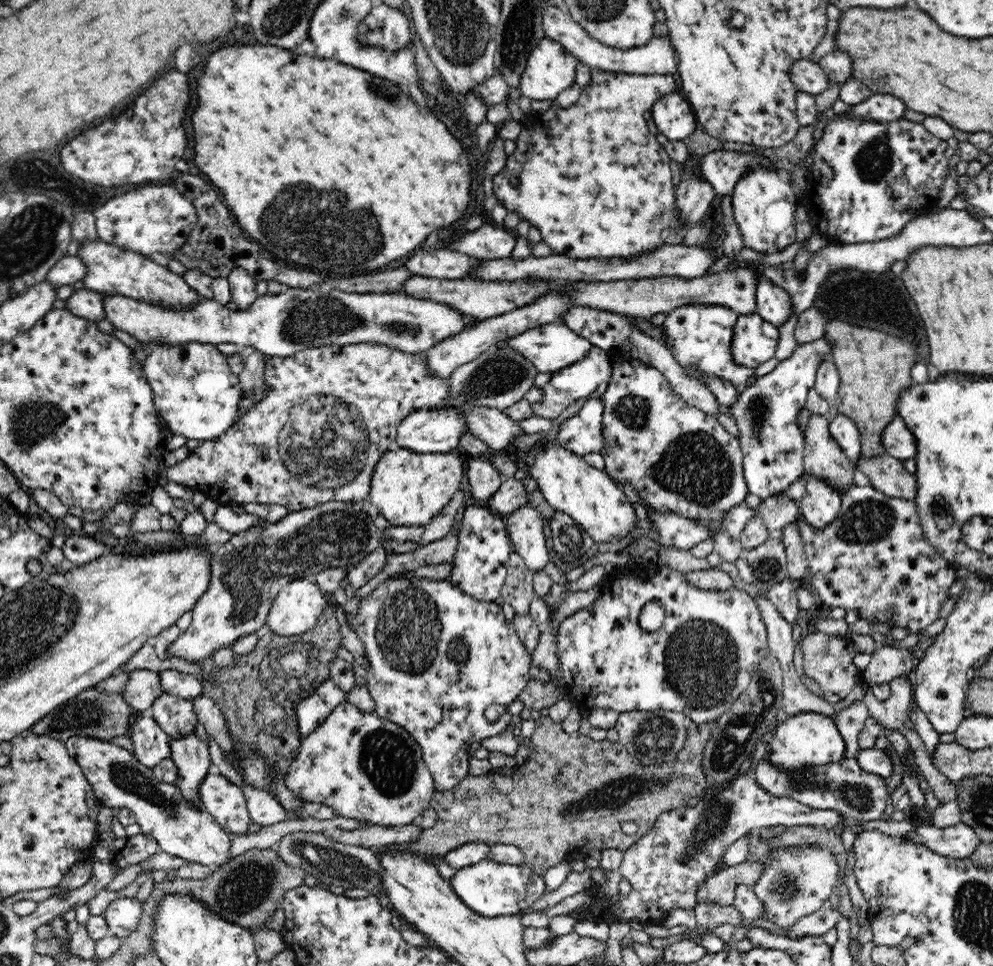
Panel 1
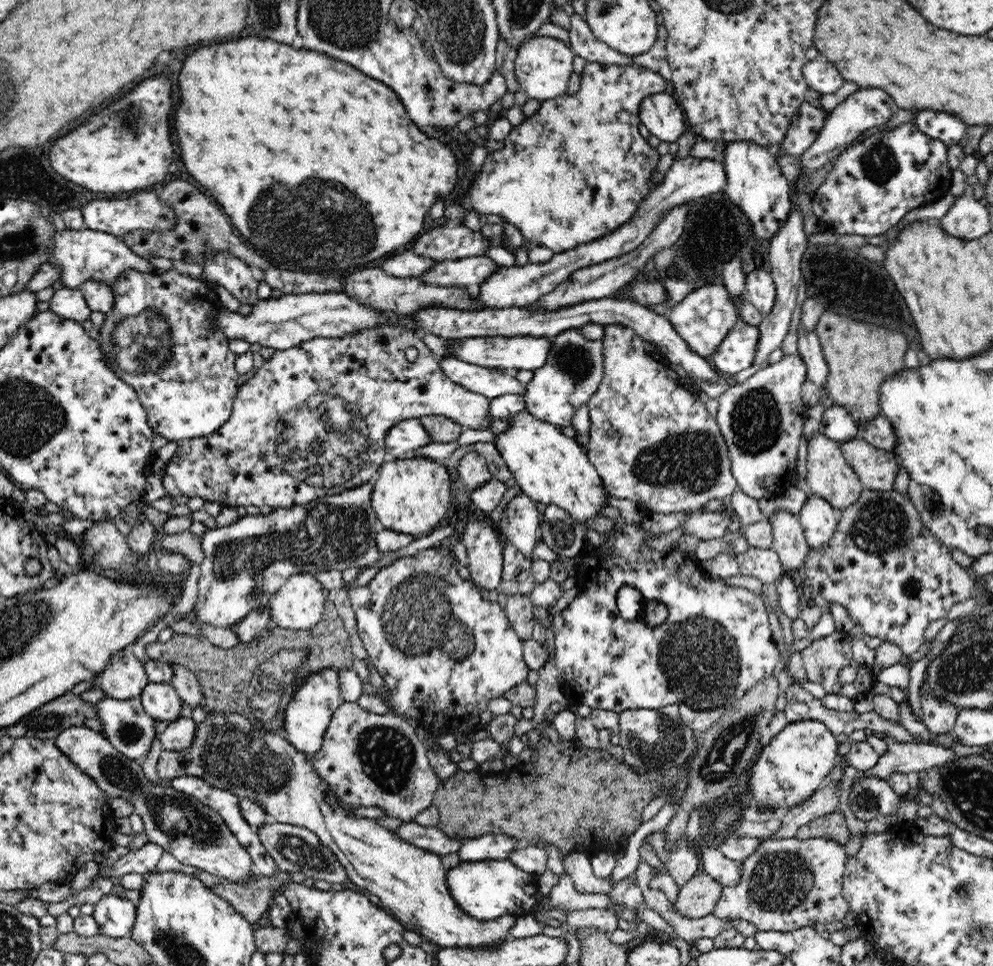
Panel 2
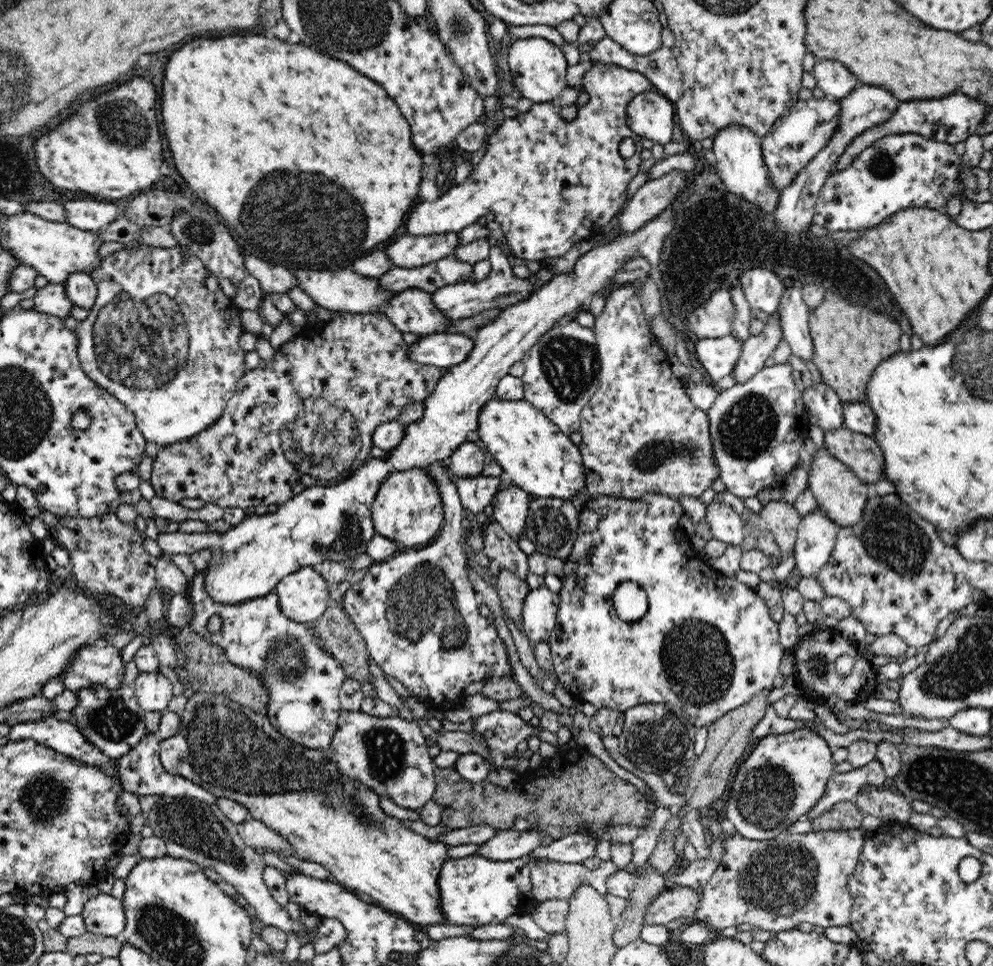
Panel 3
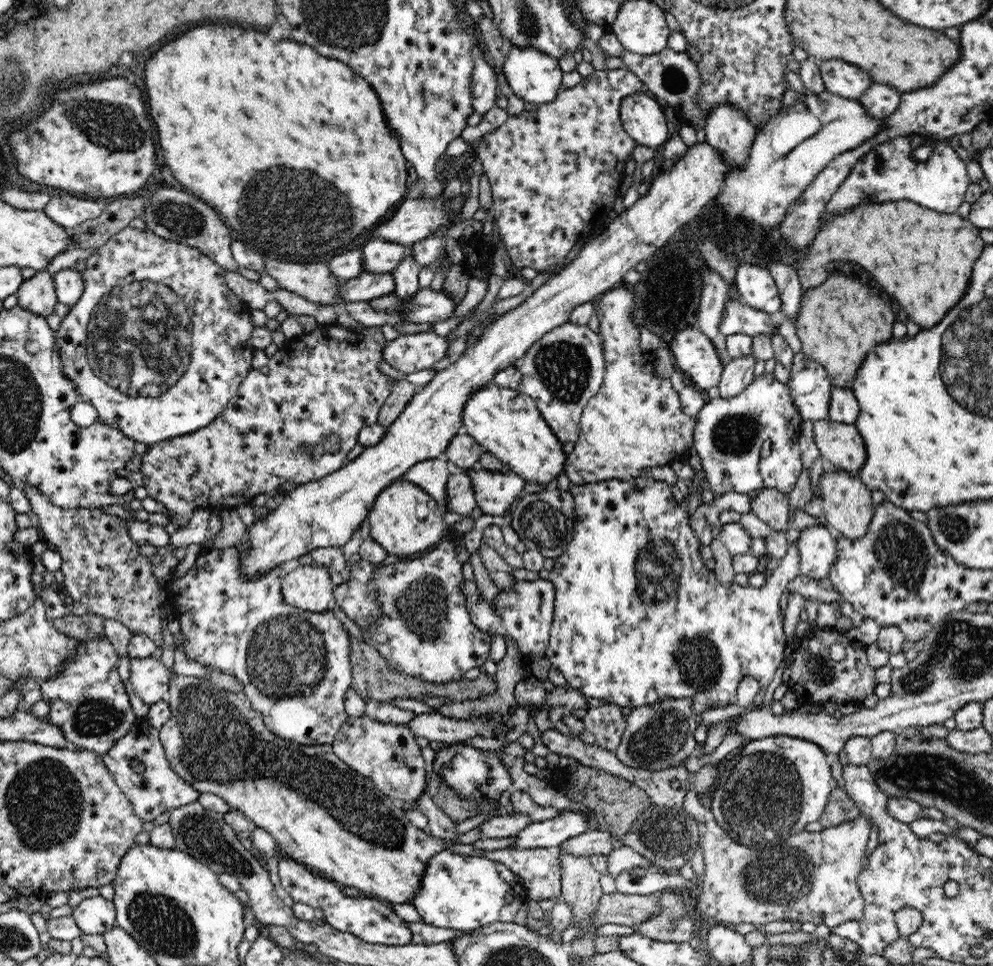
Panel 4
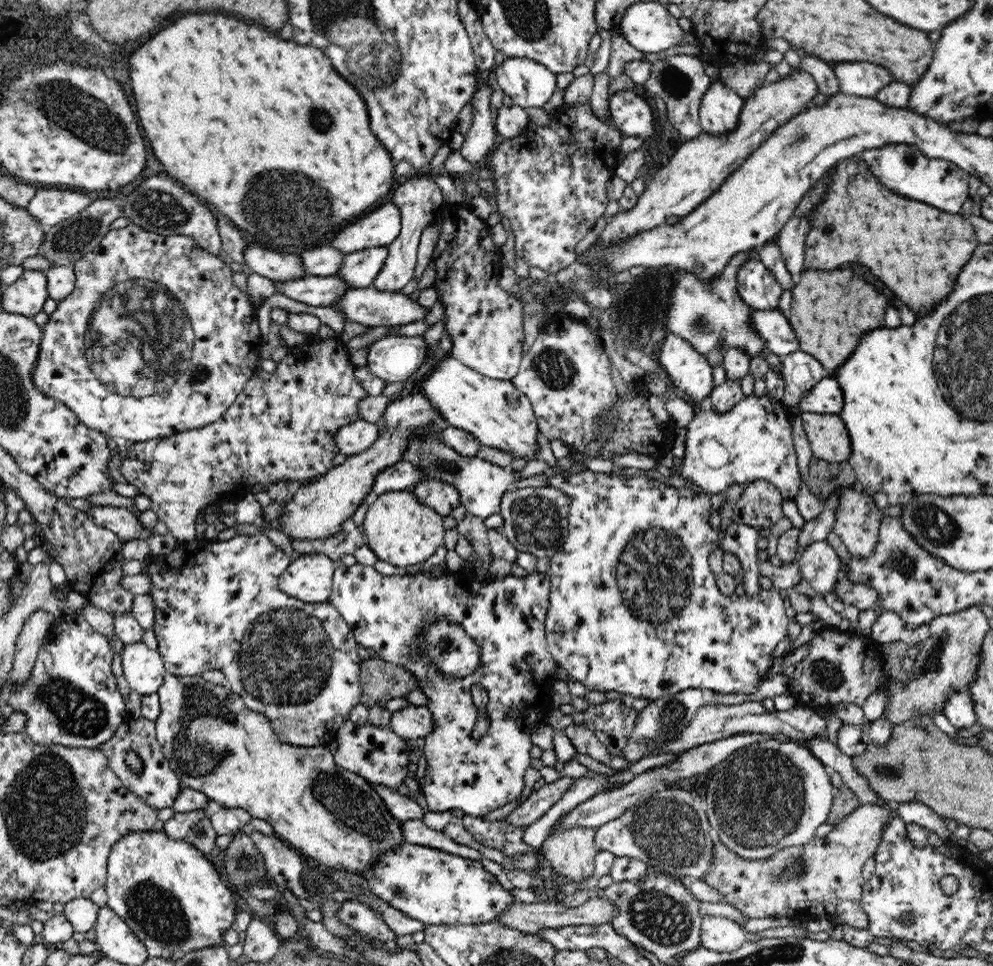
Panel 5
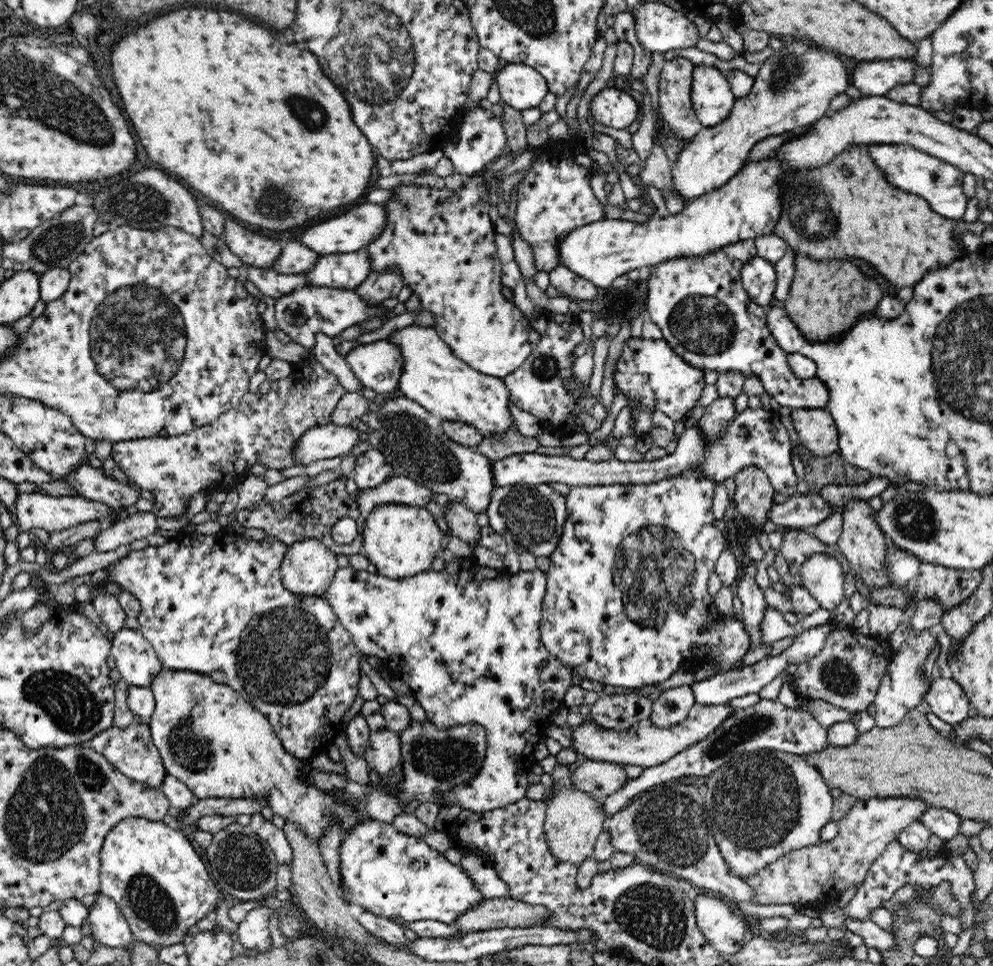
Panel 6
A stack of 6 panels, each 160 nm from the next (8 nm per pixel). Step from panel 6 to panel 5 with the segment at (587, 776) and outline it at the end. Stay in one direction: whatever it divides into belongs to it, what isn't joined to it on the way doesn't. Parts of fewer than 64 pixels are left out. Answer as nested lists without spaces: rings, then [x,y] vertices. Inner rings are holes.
[[[565,774],[553,783],[546,783],[542,788],[534,791],[514,811],[507,816],[507,821],[516,826],[527,826],[536,822],[546,810],[552,808],[562,795],[569,790],[578,778]]]

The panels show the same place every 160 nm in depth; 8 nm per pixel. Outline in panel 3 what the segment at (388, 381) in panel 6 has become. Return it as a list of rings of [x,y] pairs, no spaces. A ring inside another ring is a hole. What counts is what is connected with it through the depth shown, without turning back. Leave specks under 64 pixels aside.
[[[436,332],[419,336],[406,348],[406,357],[420,365],[437,369],[464,362],[472,350],[472,338],[464,334]]]

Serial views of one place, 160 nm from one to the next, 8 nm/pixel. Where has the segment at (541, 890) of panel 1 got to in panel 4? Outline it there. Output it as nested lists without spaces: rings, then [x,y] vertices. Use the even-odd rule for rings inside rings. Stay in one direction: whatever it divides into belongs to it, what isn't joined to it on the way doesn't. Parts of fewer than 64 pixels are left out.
[[[440,850],[428,860],[420,884],[421,888],[415,892],[408,904],[418,911],[424,923],[460,932],[477,930],[494,922],[514,922],[522,902],[528,899],[525,882],[504,864],[484,857],[454,854],[448,850]]]

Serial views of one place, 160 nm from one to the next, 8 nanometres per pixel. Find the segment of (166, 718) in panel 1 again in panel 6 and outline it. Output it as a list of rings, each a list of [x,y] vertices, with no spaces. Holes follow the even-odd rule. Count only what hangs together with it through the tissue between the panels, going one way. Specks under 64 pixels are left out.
[[[122,627],[114,632],[110,652],[110,660],[115,661],[122,680],[131,686],[150,687],[152,678],[163,668],[152,643],[138,629]]]

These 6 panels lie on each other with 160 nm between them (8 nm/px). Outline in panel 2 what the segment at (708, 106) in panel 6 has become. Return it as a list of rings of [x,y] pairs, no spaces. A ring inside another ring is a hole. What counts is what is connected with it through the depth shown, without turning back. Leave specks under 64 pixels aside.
[[[732,140],[726,142],[726,148],[722,153],[722,165],[726,171],[725,190],[728,196],[750,218],[754,234],[758,238],[771,240],[778,228],[786,222],[793,208],[790,201],[790,184],[771,148],[760,146],[750,140]]]

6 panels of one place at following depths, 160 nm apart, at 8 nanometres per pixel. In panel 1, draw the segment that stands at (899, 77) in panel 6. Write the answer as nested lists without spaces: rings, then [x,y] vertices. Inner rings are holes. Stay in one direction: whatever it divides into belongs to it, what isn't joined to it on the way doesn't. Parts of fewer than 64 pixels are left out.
[[[808,59],[796,61],[790,68],[790,77],[800,91],[813,95],[822,94],[830,86],[826,71]]]

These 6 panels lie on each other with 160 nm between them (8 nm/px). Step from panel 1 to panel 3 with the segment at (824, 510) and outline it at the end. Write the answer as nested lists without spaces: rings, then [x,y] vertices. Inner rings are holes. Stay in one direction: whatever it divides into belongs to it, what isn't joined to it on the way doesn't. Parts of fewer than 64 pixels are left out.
[[[820,508],[802,517],[793,551],[795,566],[802,576],[818,576],[822,567],[830,561],[840,529],[840,525]]]

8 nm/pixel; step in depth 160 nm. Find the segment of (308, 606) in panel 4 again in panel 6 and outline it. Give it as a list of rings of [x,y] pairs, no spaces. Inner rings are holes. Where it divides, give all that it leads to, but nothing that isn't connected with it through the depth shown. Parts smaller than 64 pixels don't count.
[[[304,538],[287,548],[280,566],[283,585],[294,594],[322,596],[339,569],[336,554],[317,538]]]

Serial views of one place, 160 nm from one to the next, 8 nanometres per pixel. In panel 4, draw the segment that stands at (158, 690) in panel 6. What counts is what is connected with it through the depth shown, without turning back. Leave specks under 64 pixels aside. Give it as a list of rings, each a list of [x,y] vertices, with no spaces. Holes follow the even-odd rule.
[[[166,621],[164,624],[164,631],[162,639],[164,639],[165,645],[162,648],[162,662],[168,668],[168,684],[169,692],[166,695],[166,701],[170,707],[170,718],[164,726],[159,728],[159,739],[163,744],[168,762],[172,770],[192,788],[195,788],[198,792],[208,792],[215,794],[226,801],[230,808],[243,812],[248,818],[252,819],[252,822],[260,828],[264,828],[266,832],[270,832],[274,837],[275,842],[279,846],[279,850],[287,855],[296,859],[299,863],[305,866],[314,866],[319,875],[323,877],[332,878],[340,884],[352,886],[362,895],[372,897],[386,904],[407,904],[412,898],[415,892],[421,888],[420,880],[422,880],[422,874],[424,874],[424,868],[428,864],[428,860],[444,850],[446,844],[452,844],[452,841],[447,841],[441,838],[436,838],[430,835],[428,832],[422,829],[416,828],[406,816],[404,809],[400,807],[400,804],[391,796],[384,794],[384,792],[378,790],[376,785],[368,778],[363,777],[359,772],[350,768],[345,762],[342,762],[336,753],[333,751],[332,745],[301,745],[297,742],[292,742],[275,735],[267,729],[263,716],[256,710],[252,709],[250,701],[246,698],[245,694],[234,693],[230,690],[224,689],[213,682],[210,682],[207,678],[200,678],[194,676],[180,675],[174,671],[174,638],[172,633],[167,628]]]

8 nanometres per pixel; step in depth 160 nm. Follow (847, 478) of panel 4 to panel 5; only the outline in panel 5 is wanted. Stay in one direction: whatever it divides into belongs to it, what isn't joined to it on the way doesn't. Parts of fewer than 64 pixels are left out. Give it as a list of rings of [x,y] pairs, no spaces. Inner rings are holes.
[[[844,490],[836,511],[833,532],[846,545],[852,560],[872,558],[878,546],[881,513],[870,494]]]

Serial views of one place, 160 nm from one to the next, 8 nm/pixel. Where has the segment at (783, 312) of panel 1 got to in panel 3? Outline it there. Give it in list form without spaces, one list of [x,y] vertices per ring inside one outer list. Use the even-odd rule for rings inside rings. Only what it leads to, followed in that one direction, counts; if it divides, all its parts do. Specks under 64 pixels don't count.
[[[751,268],[738,279],[744,297],[752,308],[773,315],[778,310],[785,284],[770,270]]]

